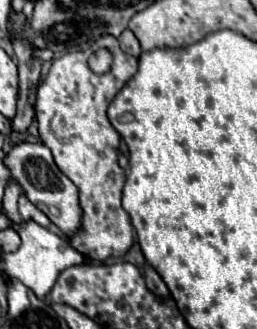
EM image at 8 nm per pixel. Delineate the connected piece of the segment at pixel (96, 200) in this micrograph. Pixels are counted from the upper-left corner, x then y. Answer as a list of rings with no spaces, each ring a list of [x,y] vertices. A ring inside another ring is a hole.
[[[104,34],[88,50],[72,52],[54,60],[48,76],[38,86],[36,120],[40,140],[50,148],[60,172],[66,174],[80,190],[80,206],[84,210],[82,230],[70,238],[70,244],[80,254],[100,262],[124,256],[134,244],[134,228],[120,202],[126,180],[124,170],[118,166],[120,134],[110,124],[106,108],[128,82],[128,78],[136,74],[136,70],[138,60],[122,52],[114,36]],[[98,48],[110,48],[114,52],[114,64],[110,72],[102,76],[88,68],[88,58]]]

